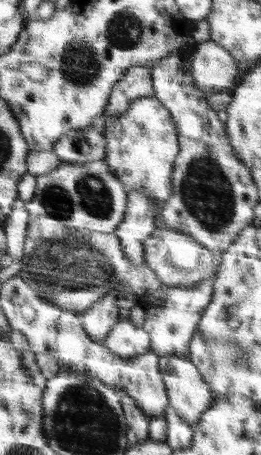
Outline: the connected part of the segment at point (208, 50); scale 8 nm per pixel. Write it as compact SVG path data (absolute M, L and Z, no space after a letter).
M212 40L193 46L191 79L204 94L233 89L238 76L238 61Z

